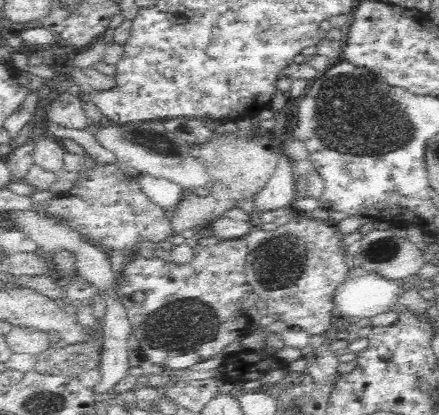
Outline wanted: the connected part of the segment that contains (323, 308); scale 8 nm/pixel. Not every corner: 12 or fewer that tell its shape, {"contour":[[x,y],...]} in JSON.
{"contour":[[319,219],[245,237],[269,320],[332,329],[342,234]]}

